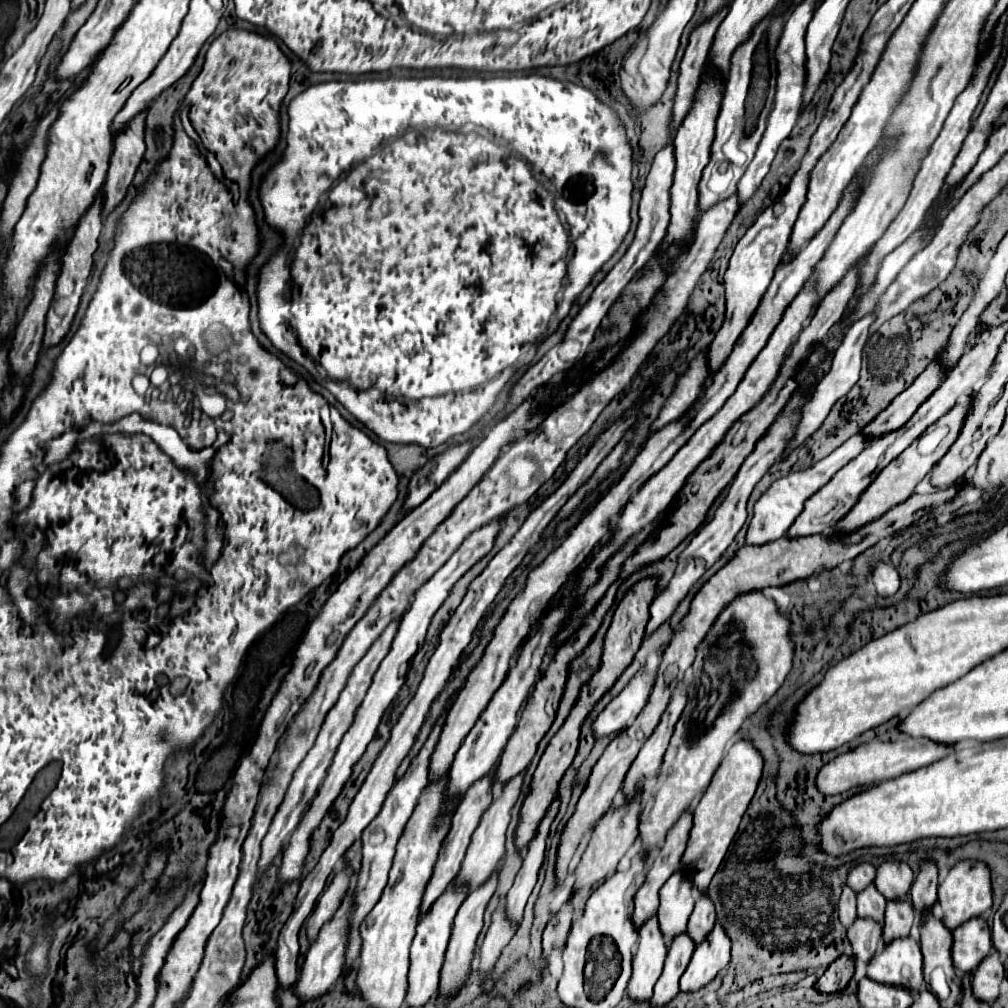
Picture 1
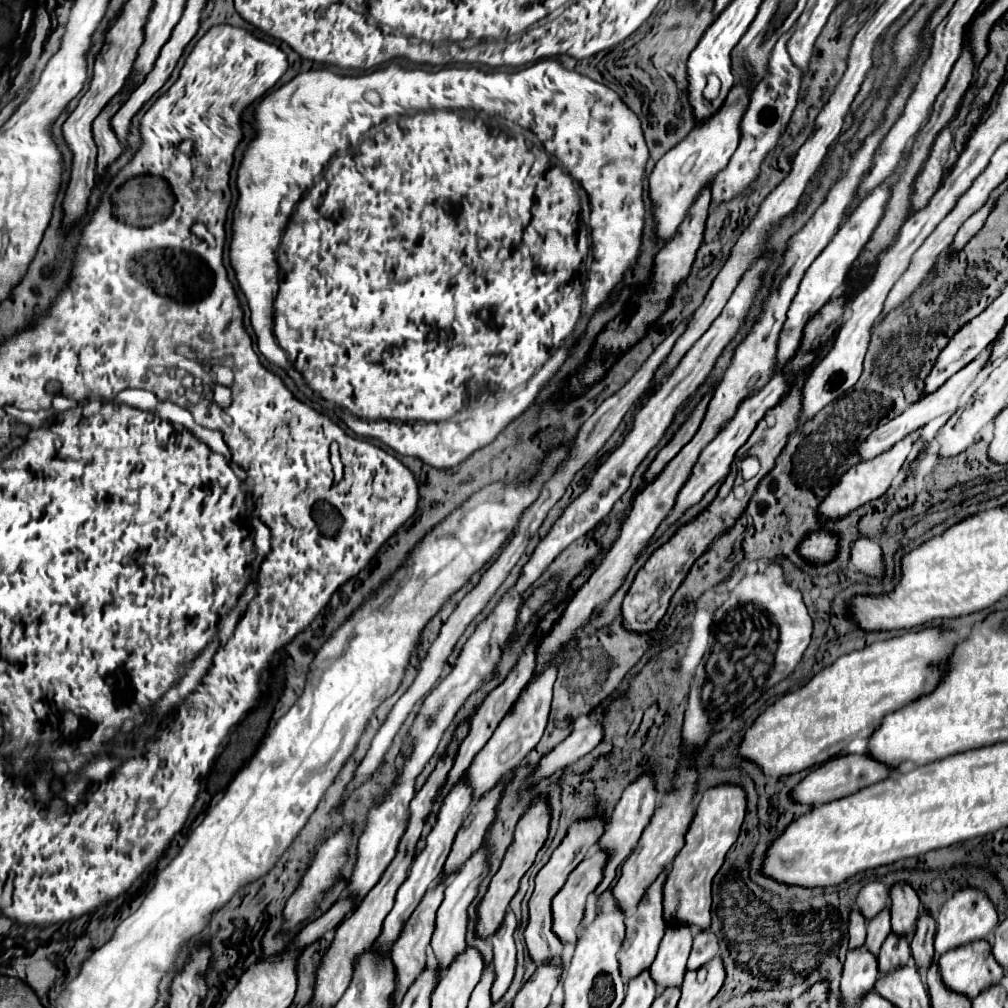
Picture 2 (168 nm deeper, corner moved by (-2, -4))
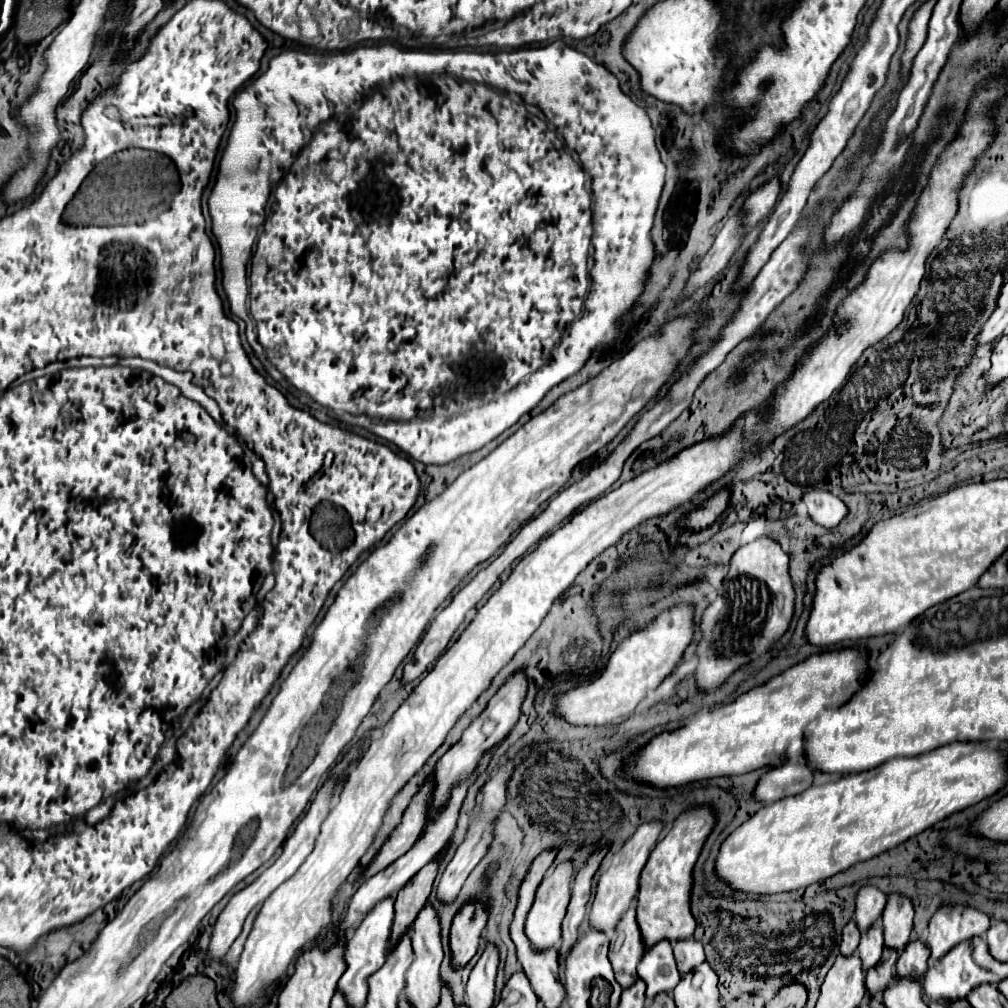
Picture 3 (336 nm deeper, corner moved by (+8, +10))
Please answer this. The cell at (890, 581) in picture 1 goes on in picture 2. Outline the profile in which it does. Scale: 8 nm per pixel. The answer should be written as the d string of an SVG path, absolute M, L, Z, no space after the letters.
M862 538L852 546L852 564L858 572L872 576L872 578L884 578L884 554L876 540Z

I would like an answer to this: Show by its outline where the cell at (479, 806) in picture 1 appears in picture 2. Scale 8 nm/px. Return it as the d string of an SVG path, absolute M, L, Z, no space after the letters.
M442 876L426 890L426 894L422 896L420 904L416 906L416 910L410 914L410 918L406 920L396 944L392 946L392 954L394 954L394 966L398 966L398 1002L402 1000L402 994L410 988L410 984L414 982L414 978L420 974L420 970L426 966L428 962L428 944L434 932L434 916L436 910L444 898L444 890L446 890L446 878L442 880Z

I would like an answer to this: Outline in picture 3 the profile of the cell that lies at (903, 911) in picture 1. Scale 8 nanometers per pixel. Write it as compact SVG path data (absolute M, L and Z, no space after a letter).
M884 948L878 968L872 968L872 972L866 972L866 990L870 998L880 996L886 990L886 986L892 982L896 960L898 960L898 952L890 952L890 948Z

